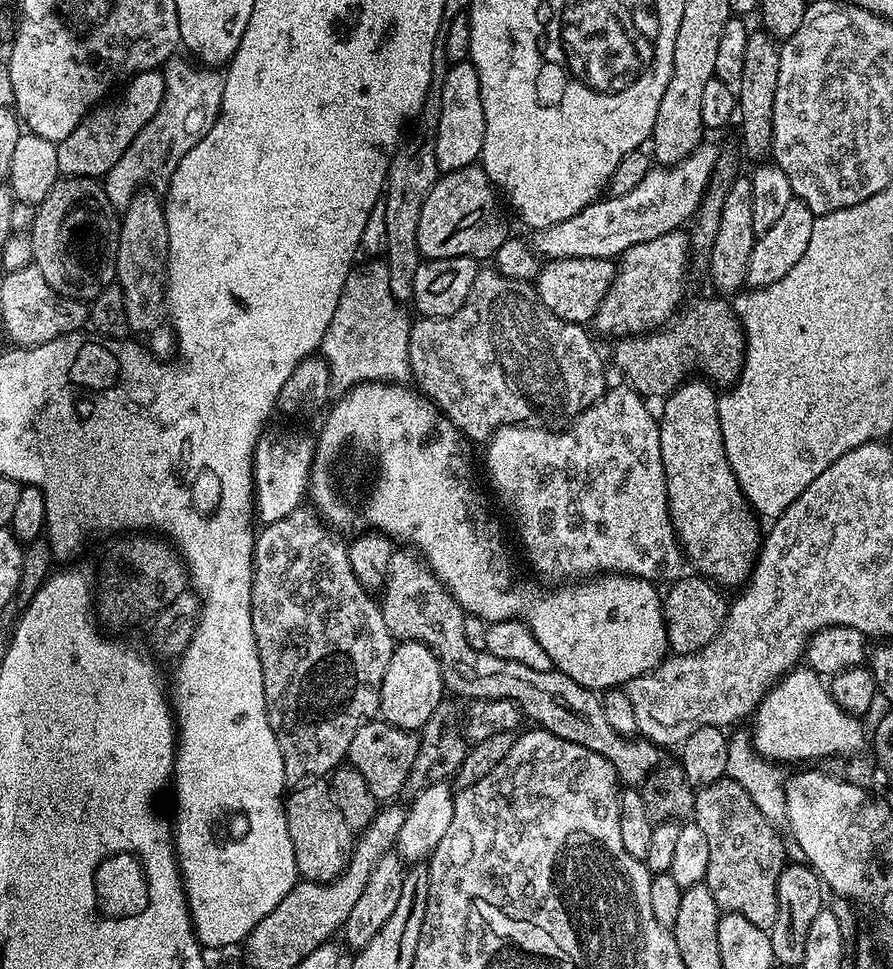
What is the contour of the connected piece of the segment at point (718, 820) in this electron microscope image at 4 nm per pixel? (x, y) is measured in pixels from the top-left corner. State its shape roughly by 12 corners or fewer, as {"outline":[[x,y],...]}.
{"outline":[[733,780],[691,815],[721,913],[771,930],[784,840]]}

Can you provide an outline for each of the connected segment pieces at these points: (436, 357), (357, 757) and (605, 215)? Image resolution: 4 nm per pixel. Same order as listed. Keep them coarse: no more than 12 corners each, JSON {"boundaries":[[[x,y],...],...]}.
{"boundaries":[[[484,266],[408,329],[415,387],[469,441],[606,391],[588,328]],[[373,718],[346,760],[377,802],[404,792],[419,735]],[[702,142],[631,192],[535,229],[547,261],[612,260],[681,229],[722,156]]]}

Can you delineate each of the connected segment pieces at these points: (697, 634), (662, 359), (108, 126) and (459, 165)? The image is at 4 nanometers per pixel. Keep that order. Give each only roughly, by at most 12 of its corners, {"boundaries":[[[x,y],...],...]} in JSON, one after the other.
{"boundaries":[[[681,575],[662,596],[668,647],[702,650],[730,607],[707,576]],[[700,300],[663,330],[615,341],[633,390],[666,398],[696,373],[735,385],[744,325]],[[140,72],[57,144],[64,176],[107,176],[164,101]],[[469,59],[442,82],[434,154],[441,173],[476,164],[486,138]]]}

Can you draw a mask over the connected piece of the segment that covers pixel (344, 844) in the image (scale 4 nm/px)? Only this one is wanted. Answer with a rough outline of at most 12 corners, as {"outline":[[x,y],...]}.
{"outline":[[331,787],[287,793],[296,871],[319,884],[342,874],[354,834]]}

